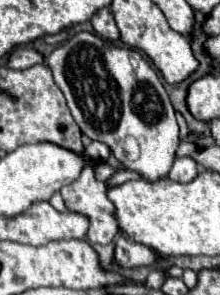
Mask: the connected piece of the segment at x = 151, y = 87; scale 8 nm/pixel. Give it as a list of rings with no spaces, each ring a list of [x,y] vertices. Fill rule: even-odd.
[[[82,31],[58,45],[46,63],[84,135],[106,143],[126,169],[138,171],[148,181],[168,175],[176,147],[180,145],[178,121],[168,93],[142,53],[102,39],[96,33]],[[126,137],[136,137],[140,145],[138,161],[126,157]]]

